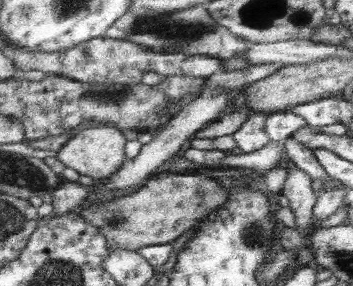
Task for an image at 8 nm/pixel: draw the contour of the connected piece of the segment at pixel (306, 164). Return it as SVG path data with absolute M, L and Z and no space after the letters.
M295 137L288 138L283 142L286 148L287 158L290 159L297 167L308 172L314 179L318 178L324 182L324 190L330 191L336 189L335 184L331 183L332 176L321 166L315 151L309 148Z

